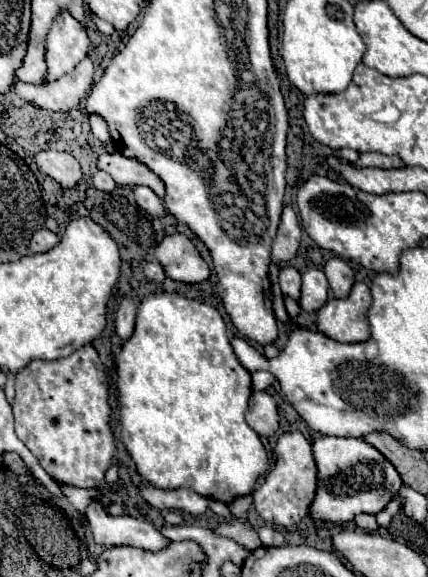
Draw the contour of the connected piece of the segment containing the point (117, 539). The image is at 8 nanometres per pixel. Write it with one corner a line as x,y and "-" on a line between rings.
92,503
86,511
88,527
94,535
94,541
104,547
114,545
132,545
140,549
156,551
164,545
168,545
168,539
164,539
148,521
136,519
136,517
112,517
108,515
100,503

